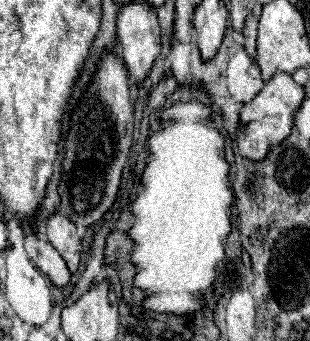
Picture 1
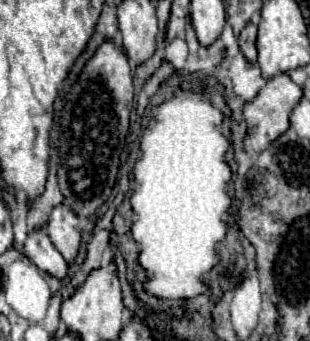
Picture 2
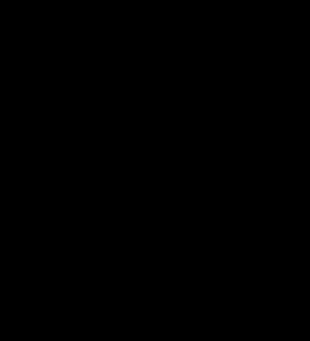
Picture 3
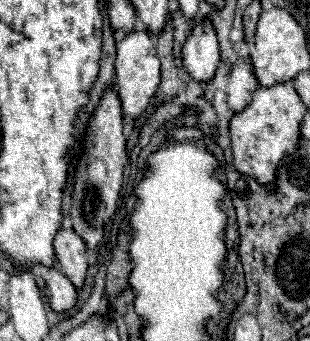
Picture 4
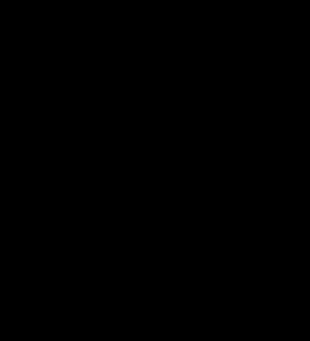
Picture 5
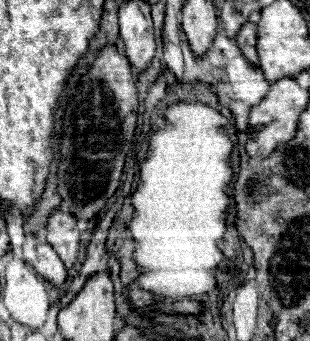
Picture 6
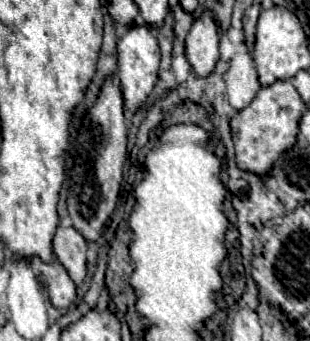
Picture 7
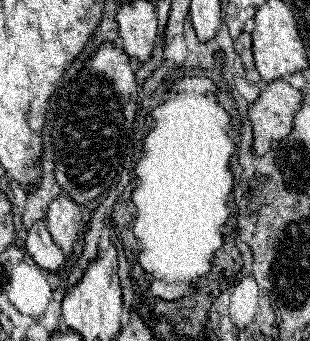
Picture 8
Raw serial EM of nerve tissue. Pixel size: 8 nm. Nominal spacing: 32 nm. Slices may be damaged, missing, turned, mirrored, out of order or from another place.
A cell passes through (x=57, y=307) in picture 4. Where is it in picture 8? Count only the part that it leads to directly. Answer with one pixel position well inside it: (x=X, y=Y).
(x=39, y=243)

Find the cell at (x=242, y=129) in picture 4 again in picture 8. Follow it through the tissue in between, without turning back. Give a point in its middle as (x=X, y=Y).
(x=272, y=119)

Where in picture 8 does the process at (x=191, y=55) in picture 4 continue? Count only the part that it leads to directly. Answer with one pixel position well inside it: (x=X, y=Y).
(x=205, y=12)

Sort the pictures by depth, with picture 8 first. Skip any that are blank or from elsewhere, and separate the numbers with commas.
8, 2, 6, 1, 7, 4

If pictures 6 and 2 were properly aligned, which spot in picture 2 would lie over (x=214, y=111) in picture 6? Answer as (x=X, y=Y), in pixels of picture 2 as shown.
(x=208, y=106)

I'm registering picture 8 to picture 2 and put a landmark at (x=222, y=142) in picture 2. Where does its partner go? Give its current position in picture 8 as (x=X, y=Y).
(x=227, y=144)

